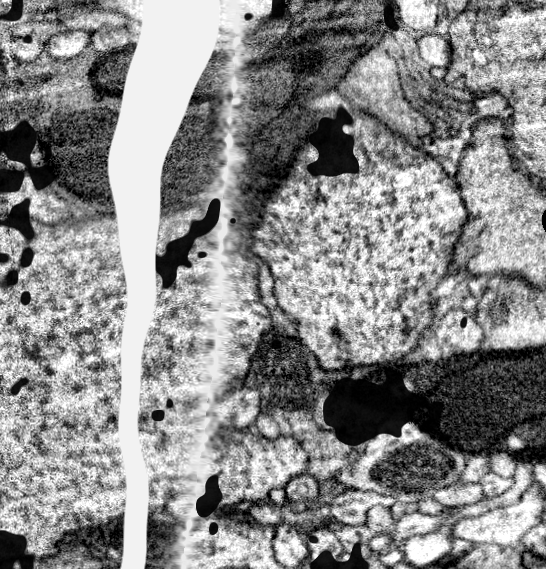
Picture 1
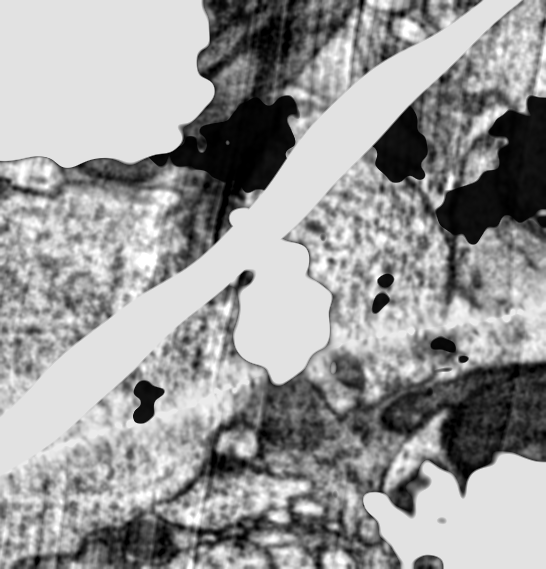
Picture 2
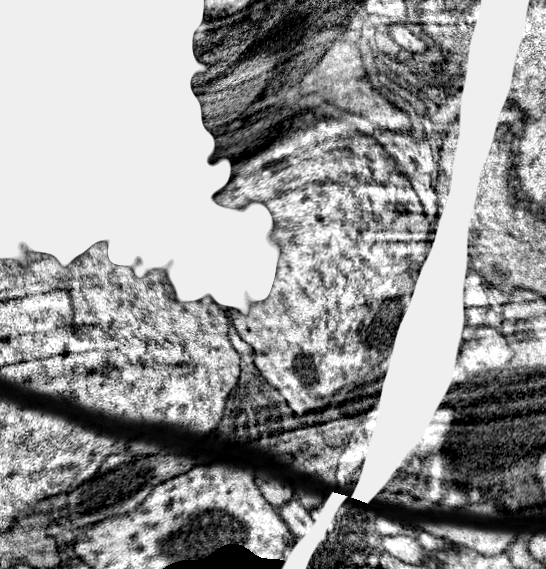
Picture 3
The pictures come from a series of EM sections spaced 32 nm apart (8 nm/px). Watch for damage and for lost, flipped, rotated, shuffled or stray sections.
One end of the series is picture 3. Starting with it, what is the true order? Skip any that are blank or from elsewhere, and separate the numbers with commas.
3, 2, 1

